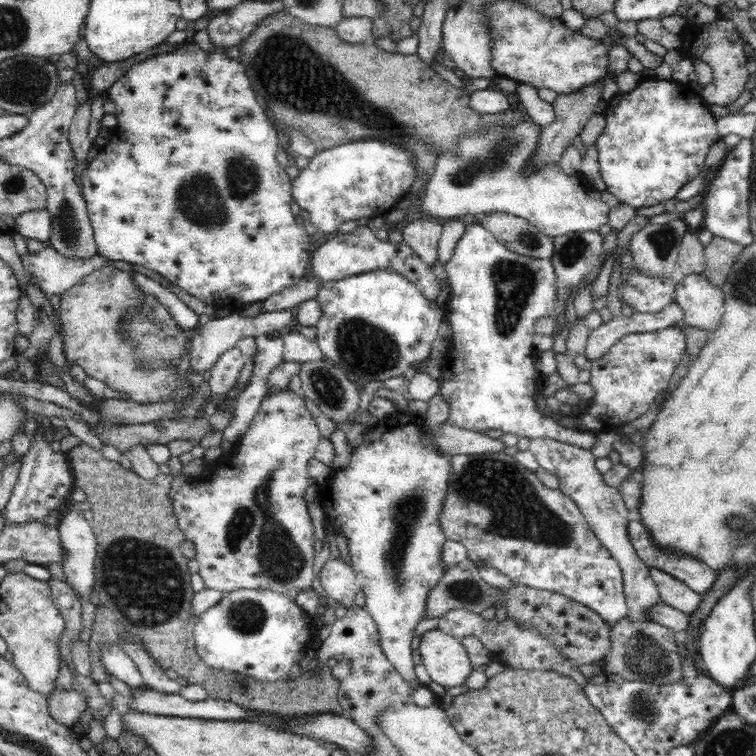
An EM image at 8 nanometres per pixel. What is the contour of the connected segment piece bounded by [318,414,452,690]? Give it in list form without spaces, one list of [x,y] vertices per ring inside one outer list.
[[[392,416],[386,422],[380,420],[376,426],[366,432],[364,442],[354,450],[354,456],[346,470],[338,470],[324,488],[318,492],[318,508],[326,512],[330,524],[336,534],[342,534],[350,546],[350,558],[354,566],[354,574],[358,578],[360,588],[366,592],[366,610],[372,614],[378,632],[382,652],[388,656],[392,666],[400,672],[400,676],[408,682],[410,690],[422,686],[414,674],[414,658],[410,650],[412,630],[424,618],[424,602],[428,592],[442,580],[444,562],[442,562],[442,546],[446,542],[444,532],[440,530],[440,508],[444,504],[444,496],[448,494],[450,482],[450,462],[452,458],[438,450],[424,450],[420,444],[420,428],[404,428],[406,424],[418,424],[412,416]]]

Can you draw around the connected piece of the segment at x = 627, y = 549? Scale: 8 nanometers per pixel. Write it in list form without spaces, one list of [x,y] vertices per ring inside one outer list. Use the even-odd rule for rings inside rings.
[[[546,438],[532,440],[532,442],[528,442],[528,446],[530,446],[530,454],[538,460],[538,464],[542,468],[560,476],[560,480],[562,480],[560,492],[570,496],[578,504],[580,512],[586,516],[596,538],[602,542],[604,548],[608,548],[612,558],[618,560],[618,564],[622,568],[622,576],[624,576],[624,596],[628,602],[628,622],[642,622],[642,624],[652,622],[648,618],[648,610],[652,610],[652,606],[662,602],[660,590],[658,590],[654,578],[650,576],[648,564],[644,564],[638,558],[632,542],[628,540],[626,524],[630,522],[630,512],[626,508],[626,502],[616,488],[610,488],[608,484],[604,484],[602,474],[594,468],[596,458],[592,456],[592,452],[578,450],[574,446],[566,446],[566,444],[560,444],[556,440],[546,440]]]

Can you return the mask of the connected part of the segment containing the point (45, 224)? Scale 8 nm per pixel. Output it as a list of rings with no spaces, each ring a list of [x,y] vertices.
[[[46,208],[20,214],[12,232],[16,236],[22,236],[24,240],[38,240],[42,244],[48,244],[50,232],[52,232],[52,218]]]

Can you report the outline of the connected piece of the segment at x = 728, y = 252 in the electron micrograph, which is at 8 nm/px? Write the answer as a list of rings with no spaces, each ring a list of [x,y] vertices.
[[[712,236],[710,244],[704,250],[706,264],[704,264],[704,270],[702,270],[702,274],[712,282],[712,286],[722,286],[726,282],[730,270],[738,262],[744,248],[746,246],[742,246],[742,244],[730,242],[726,238]]]

